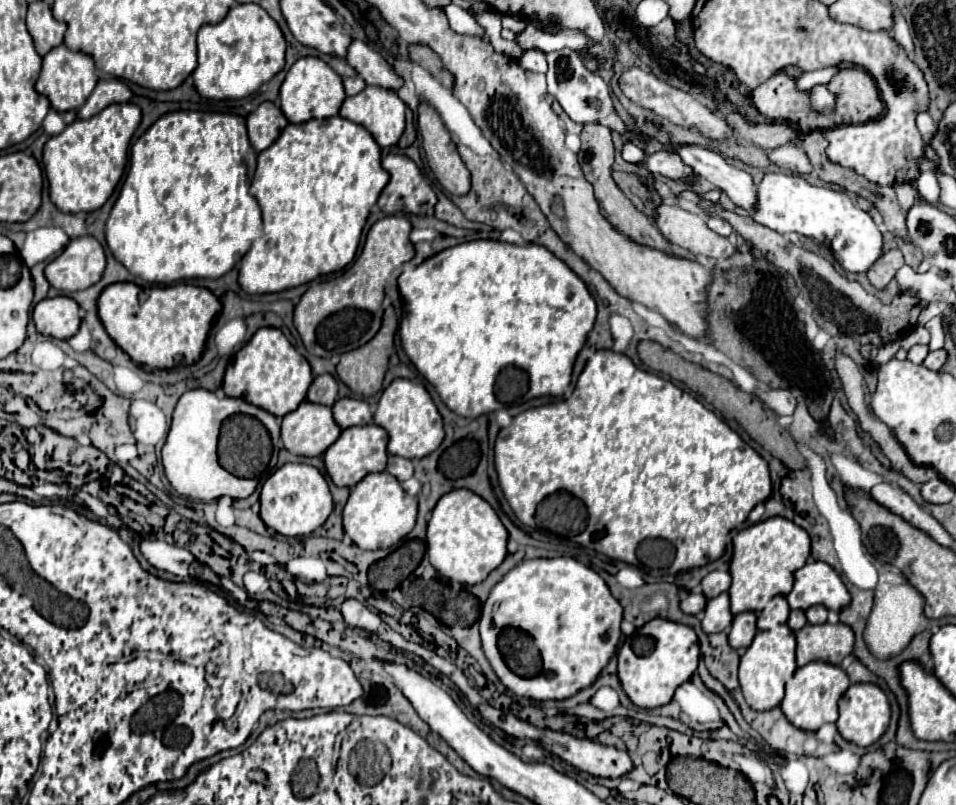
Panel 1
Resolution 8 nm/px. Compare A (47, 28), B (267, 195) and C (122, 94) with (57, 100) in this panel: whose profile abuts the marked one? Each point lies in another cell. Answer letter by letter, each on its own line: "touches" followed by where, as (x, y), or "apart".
A: touches (52, 48)
B: apart
C: touches (90, 94)

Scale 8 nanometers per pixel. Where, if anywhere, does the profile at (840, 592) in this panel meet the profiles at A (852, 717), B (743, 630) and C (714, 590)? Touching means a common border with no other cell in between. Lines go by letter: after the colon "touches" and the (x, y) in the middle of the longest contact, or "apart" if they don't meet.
A: apart
B: apart
C: apart

